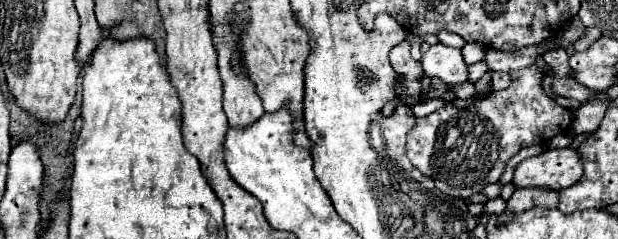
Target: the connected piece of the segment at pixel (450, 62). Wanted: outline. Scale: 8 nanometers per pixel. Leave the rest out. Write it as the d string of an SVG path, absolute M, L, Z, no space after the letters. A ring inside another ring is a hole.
M443 44L431 46L421 60L423 72L429 78L439 78L451 86L463 84L469 80L467 64L461 56L459 48L447 48Z

